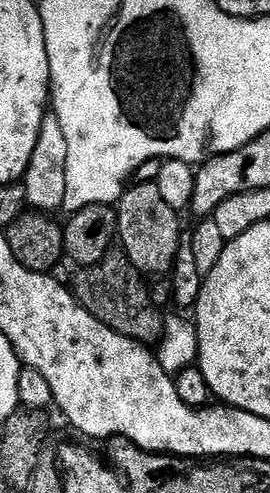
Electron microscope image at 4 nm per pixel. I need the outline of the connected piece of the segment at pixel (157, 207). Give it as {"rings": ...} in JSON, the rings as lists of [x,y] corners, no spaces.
{"rings":[[[136,182],[125,189],[119,202],[115,203],[116,232],[118,246],[121,246],[123,257],[145,276],[168,276],[176,266],[176,257],[180,254],[180,218],[181,215],[166,204],[156,182]]]}

